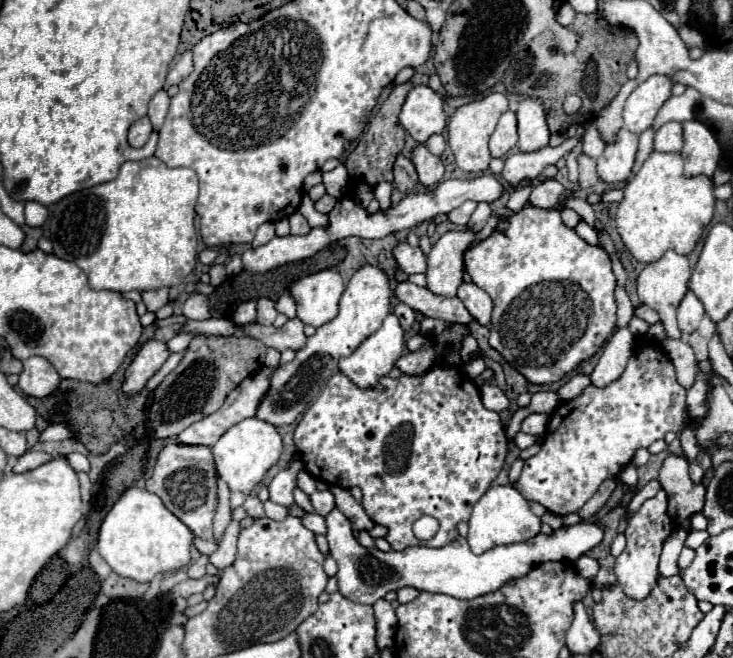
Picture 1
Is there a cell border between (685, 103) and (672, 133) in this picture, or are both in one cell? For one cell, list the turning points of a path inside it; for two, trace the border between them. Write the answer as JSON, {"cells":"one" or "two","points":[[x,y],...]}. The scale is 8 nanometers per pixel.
{"cells":"two","points":[[655,131],[658,131],[662,126],[664,126],[664,124],[667,124],[668,122],[680,122]]}

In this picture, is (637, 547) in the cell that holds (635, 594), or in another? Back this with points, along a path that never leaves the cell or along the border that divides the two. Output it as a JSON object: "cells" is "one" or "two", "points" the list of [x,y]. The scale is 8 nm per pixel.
{"cells":"one","points":[[641,571]]}

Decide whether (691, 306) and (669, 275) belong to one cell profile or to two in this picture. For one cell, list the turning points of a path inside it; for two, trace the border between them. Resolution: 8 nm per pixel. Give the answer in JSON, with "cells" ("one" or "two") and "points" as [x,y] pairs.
{"cells":"two","points":[[682,338],[681,330],[678,328],[677,323],[677,309],[680,305],[680,302],[682,302],[684,296],[686,296],[686,294],[689,291]]}

